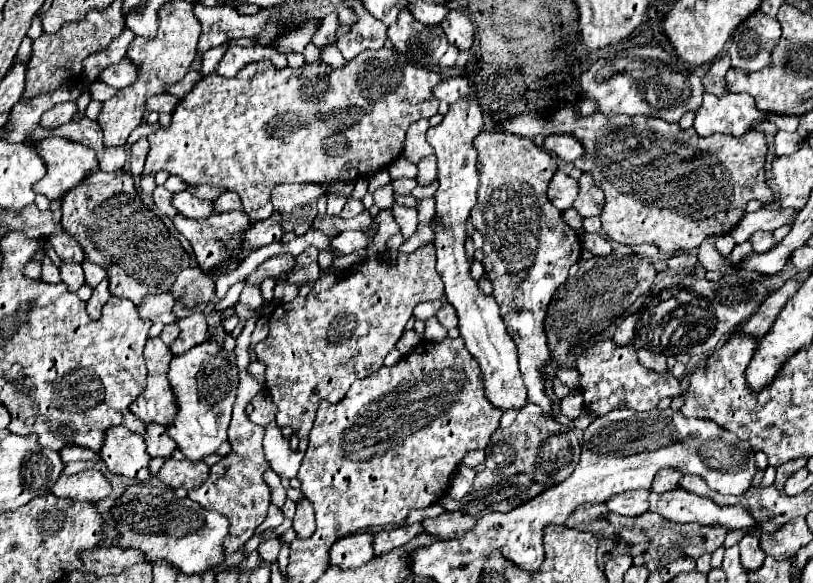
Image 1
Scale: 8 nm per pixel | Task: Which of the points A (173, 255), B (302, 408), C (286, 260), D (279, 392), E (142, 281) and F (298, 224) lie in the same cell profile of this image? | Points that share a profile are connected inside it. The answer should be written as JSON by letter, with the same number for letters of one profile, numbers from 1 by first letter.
{"A":1,"B":2,"C":3,"D":2,"E":1,"F":4}

